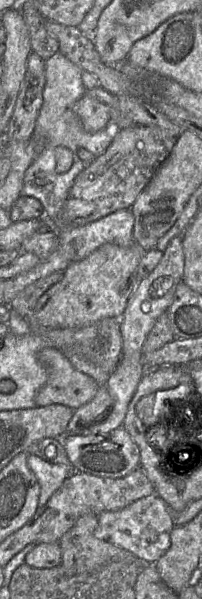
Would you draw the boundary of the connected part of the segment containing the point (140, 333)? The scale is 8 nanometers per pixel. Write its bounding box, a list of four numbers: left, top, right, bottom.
[84,235,185,434]

